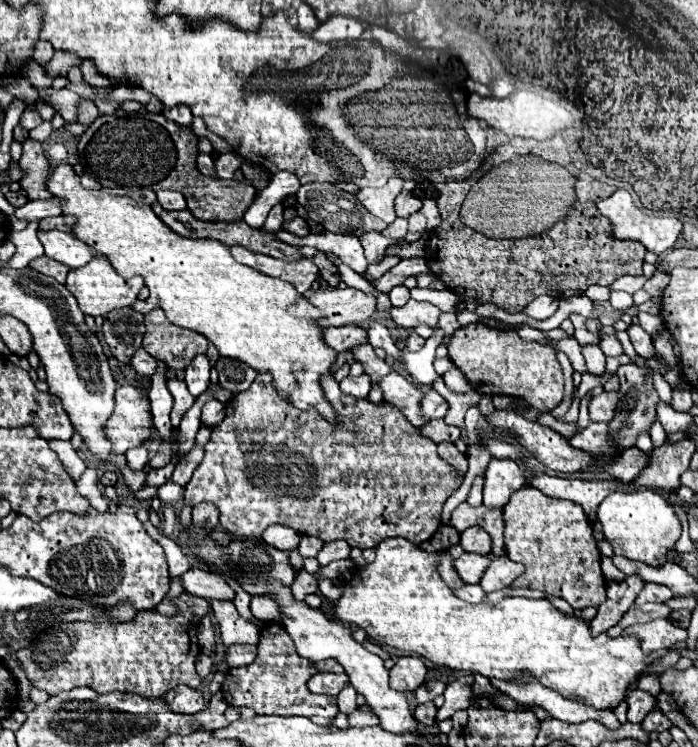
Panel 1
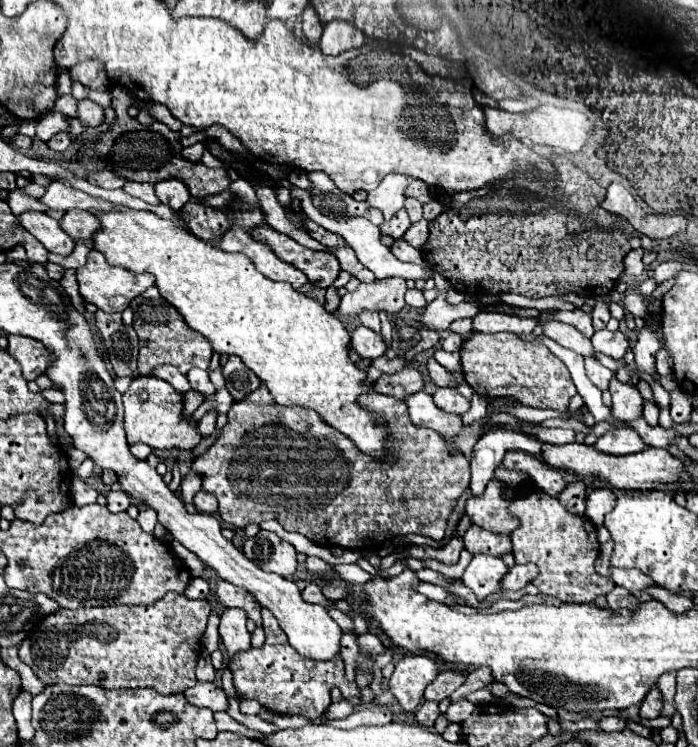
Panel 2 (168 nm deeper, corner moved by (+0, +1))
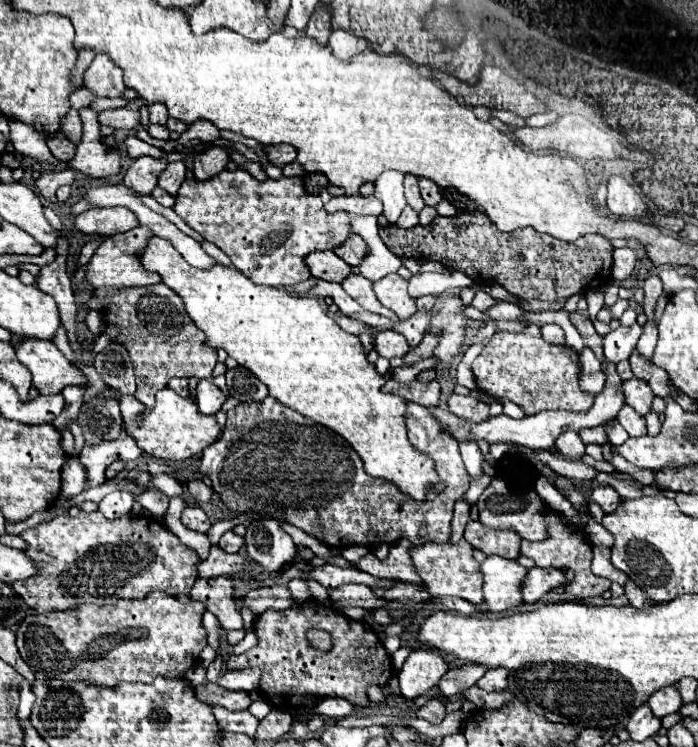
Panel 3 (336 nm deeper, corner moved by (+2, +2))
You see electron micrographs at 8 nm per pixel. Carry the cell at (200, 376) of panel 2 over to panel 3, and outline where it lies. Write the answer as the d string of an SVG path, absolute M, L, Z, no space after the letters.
M202 379L198 383L198 389L196 389L196 403L198 403L198 409L200 413L204 415L214 415L222 403L226 401L226 395L210 381L210 379Z

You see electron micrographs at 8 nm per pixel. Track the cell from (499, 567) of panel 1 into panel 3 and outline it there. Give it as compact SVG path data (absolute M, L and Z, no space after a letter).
M534 567L528 571L528 577L524 579L524 601L526 603L538 603L546 593L550 593L552 589L566 585L566 577L562 569L542 569L542 567Z

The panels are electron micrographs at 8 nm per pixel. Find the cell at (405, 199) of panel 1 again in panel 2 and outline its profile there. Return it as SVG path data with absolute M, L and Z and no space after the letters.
M412 180L412 182L410 182L410 186L406 188L404 196L406 196L406 198L416 198L420 204L426 204L426 202L430 202L428 186L426 186L424 182L420 182L420 180Z

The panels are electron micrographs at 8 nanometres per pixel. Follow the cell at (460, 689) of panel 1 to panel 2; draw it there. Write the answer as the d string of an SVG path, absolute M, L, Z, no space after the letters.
M482 666L482 668L474 668L472 672L468 672L466 674L466 680L464 680L464 684L450 696L450 700L452 702L458 702L458 700L464 700L468 694L472 694L472 692L476 692L478 688L482 688L486 682L494 682L494 678L492 678L492 674L490 674L490 670L486 670L486 666Z

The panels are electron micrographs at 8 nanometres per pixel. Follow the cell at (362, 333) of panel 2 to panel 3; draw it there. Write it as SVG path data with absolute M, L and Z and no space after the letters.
M382 331L374 337L374 349L380 353L380 357L392 359L392 357L404 357L410 351L410 345L404 335L396 331Z

